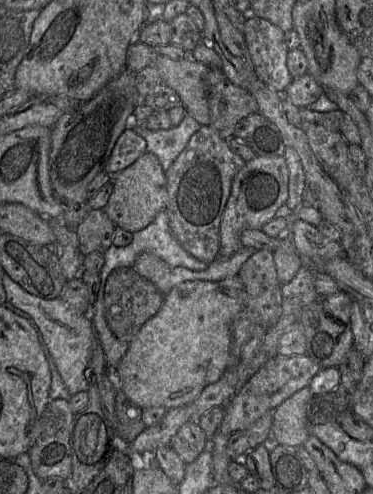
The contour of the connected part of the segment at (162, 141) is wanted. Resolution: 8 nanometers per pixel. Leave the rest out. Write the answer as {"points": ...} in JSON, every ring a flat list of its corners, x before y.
{"points":[[187,112,180,124,170,129,152,131,145,126,140,126,134,130,146,140,147,152,157,156,163,170,167,172,176,158,184,150,192,135,201,126]]}

